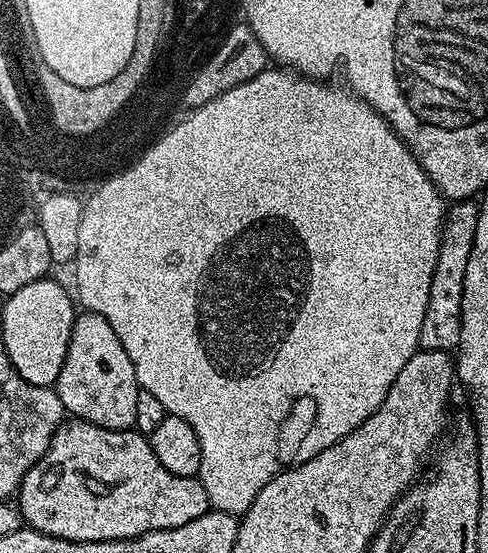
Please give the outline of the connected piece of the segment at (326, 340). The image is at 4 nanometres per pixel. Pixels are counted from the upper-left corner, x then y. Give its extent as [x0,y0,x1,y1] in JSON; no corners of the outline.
[73,69,445,517]

